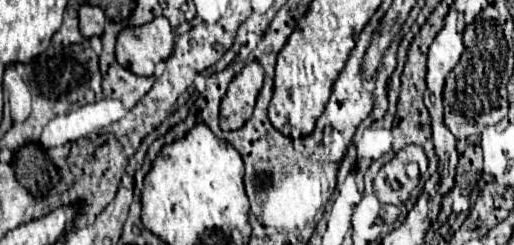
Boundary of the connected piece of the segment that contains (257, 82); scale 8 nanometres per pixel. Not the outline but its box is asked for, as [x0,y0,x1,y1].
[221,63,263,131]

